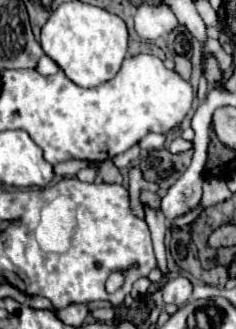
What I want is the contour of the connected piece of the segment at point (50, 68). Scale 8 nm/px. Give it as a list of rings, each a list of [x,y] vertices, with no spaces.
[[[43,55],[43,57],[39,59],[37,71],[39,71],[41,75],[53,75],[53,73],[57,73],[57,71],[59,71],[59,65],[57,65],[53,59],[49,59],[47,55]]]

